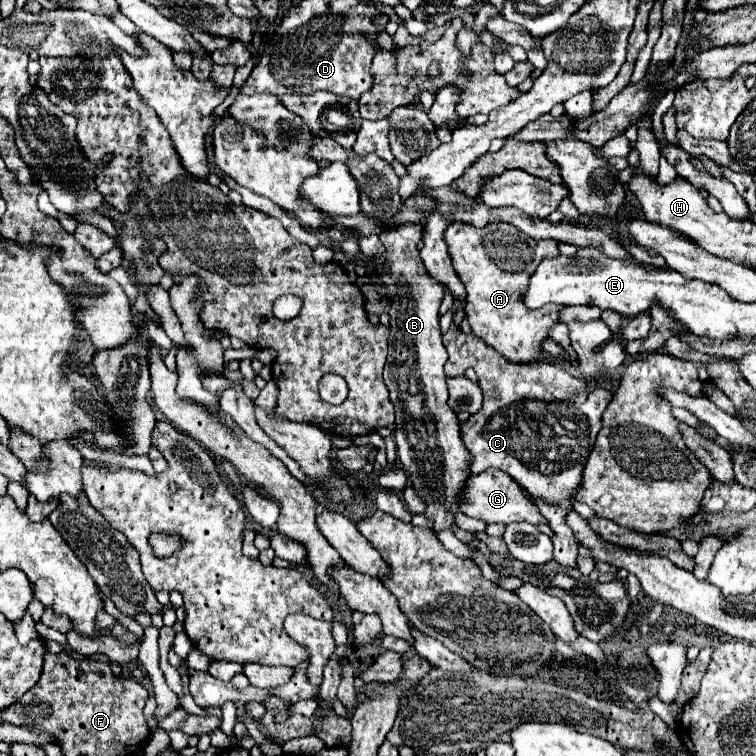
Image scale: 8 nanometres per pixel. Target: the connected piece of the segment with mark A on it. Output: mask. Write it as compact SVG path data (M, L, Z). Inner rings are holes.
M494 222L484 228L476 228L472 224L450 224L444 240L448 244L454 270L466 286L464 312L472 332L480 336L490 348L500 352L508 362L546 362L548 358L542 344L550 338L552 326L560 322L560 312L564 308L558 304L546 304L540 310L530 310L524 300L520 300L520 292L528 288L528 280L532 278L532 272L536 272L540 260L560 254L560 242L532 240L518 228L512 228L512 224L504 222Z

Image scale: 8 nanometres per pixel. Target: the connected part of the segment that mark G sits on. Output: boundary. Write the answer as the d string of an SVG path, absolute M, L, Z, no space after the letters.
M488 468L482 474L472 474L466 482L466 490L462 494L462 510L466 516L470 518L478 518L486 524L514 524L514 522L528 522L528 524L544 524L544 516L540 516L540 510L536 508L536 504L532 504L532 498L526 494L526 490L516 484L516 480L512 480L508 474L496 470L496 468Z

